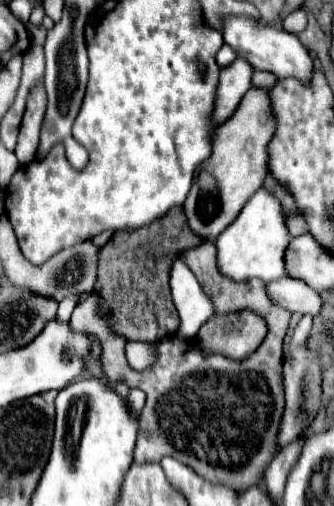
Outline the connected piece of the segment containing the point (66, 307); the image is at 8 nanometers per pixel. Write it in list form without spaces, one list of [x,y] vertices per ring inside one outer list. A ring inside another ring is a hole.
[[[67,296],[65,300],[59,302],[57,316],[61,316],[61,320],[69,320],[71,318],[71,312],[75,310],[77,304],[79,304],[79,296]]]

